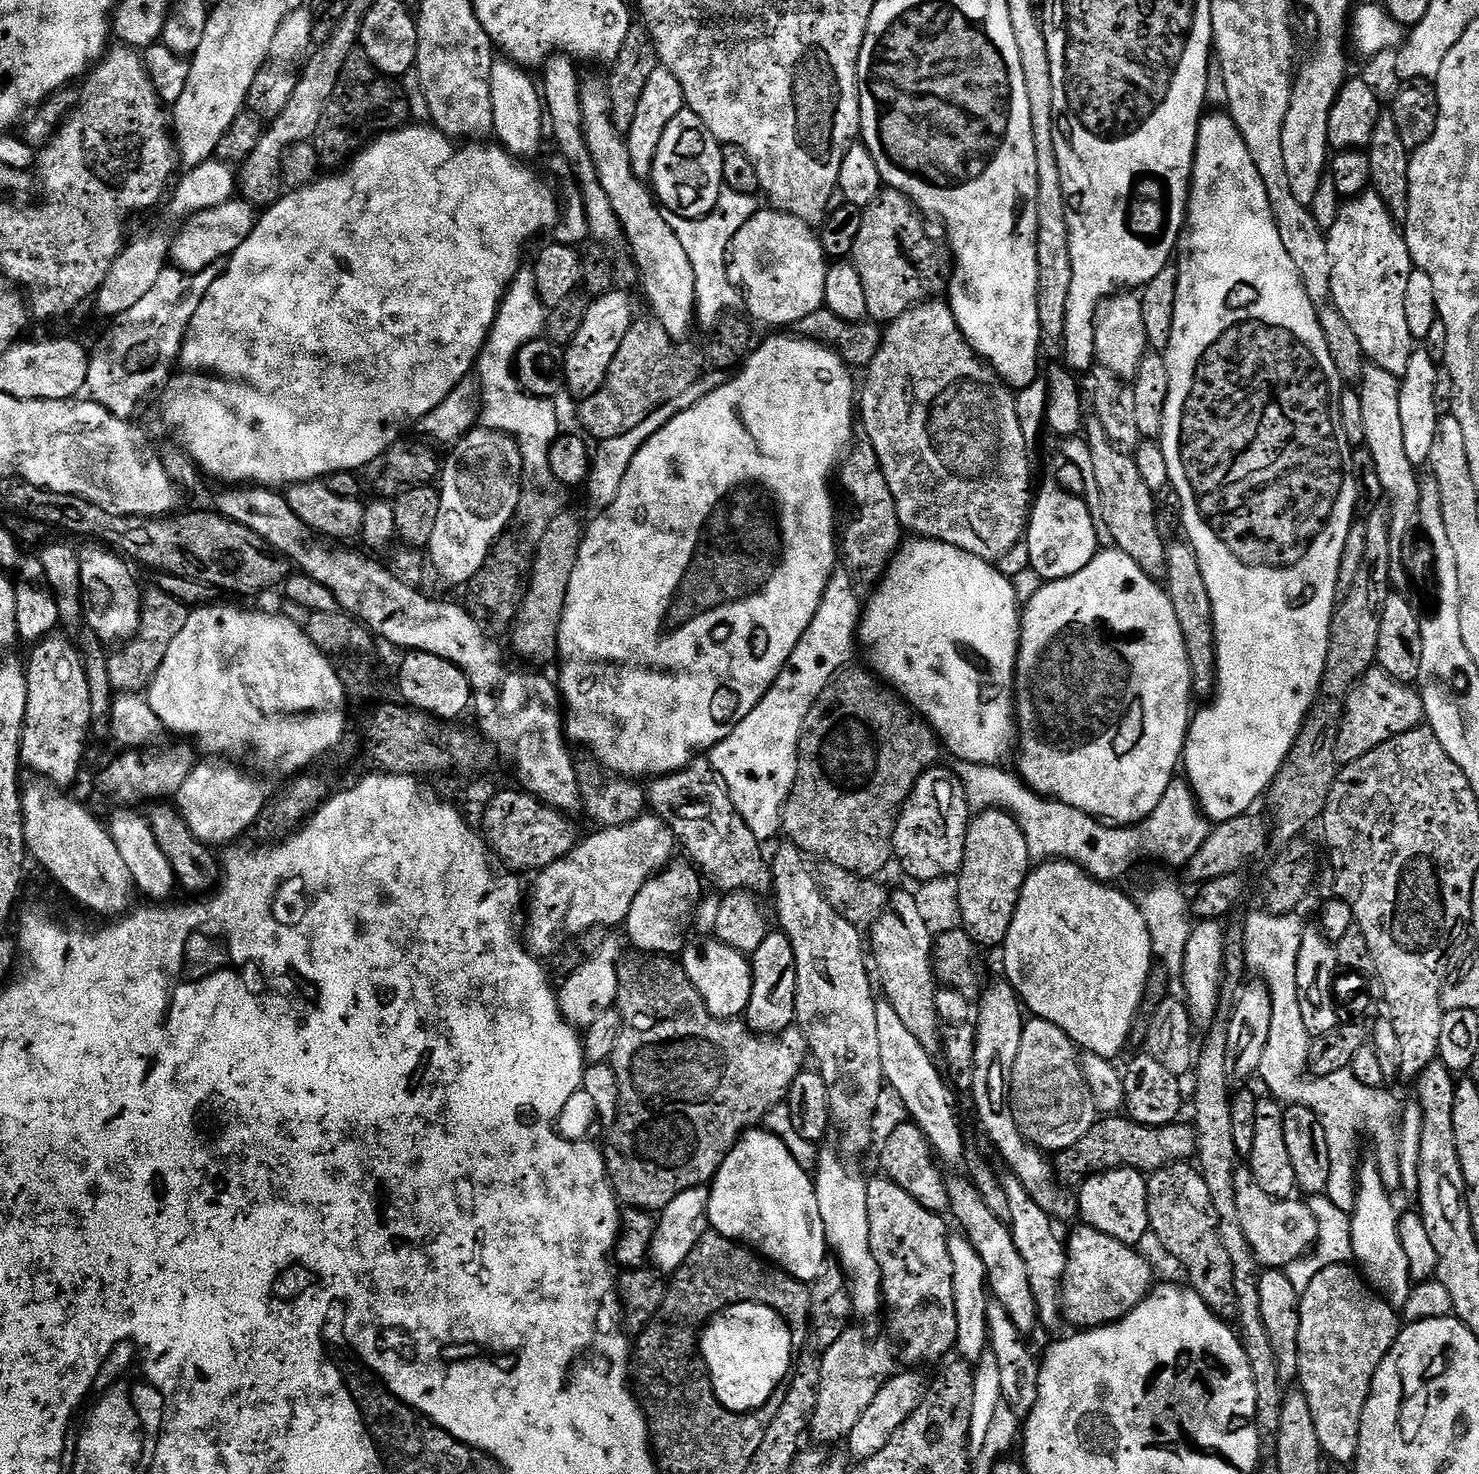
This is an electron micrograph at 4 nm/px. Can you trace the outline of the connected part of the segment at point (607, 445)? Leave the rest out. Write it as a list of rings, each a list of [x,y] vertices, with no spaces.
[[[715,368],[706,370],[701,373],[698,382],[694,382],[685,393],[678,394],[678,396],[672,398],[670,402],[666,402],[657,407],[634,431],[630,431],[618,437],[618,439],[608,438],[599,441],[592,454],[590,474],[586,483],[588,498],[591,506],[595,509],[594,511],[604,511],[613,504],[614,499],[617,497],[618,490],[621,489],[622,480],[624,480],[634,456],[639,451],[640,445],[645,440],[657,433],[662,426],[668,425],[678,414],[684,413],[692,406],[697,405],[702,399],[706,398],[707,395],[714,393],[719,387],[724,386],[726,382],[731,380],[731,377],[731,373],[726,370],[717,370]]]

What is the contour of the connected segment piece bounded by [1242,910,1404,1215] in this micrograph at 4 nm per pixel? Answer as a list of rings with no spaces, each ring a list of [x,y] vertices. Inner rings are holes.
[[[1267,911],[1252,913],[1244,924],[1245,963],[1249,969],[1262,972],[1263,981],[1273,989],[1280,988],[1274,998],[1270,1022],[1270,1038],[1259,1064],[1258,1078],[1268,1088],[1274,1100],[1283,1105],[1304,1104],[1313,1109],[1325,1130],[1330,1155],[1330,1175],[1327,1195],[1334,1206],[1351,1215],[1359,1200],[1358,1185],[1358,1136],[1365,1128],[1374,1139],[1374,1157],[1380,1176],[1389,1193],[1403,1189],[1401,1182],[1401,1122],[1404,1120],[1403,1101],[1398,1100],[1387,1087],[1368,1087],[1362,1084],[1351,1069],[1333,1075],[1319,1077],[1318,1090],[1304,1090],[1302,1080],[1308,1074],[1309,1049],[1312,1037],[1306,1030],[1301,1007],[1297,1002],[1298,951],[1301,950],[1302,934],[1306,924],[1299,913],[1274,915]]]

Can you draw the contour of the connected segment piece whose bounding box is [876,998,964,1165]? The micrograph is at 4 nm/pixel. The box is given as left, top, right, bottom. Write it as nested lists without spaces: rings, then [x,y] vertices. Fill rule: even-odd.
[[[877,999],[878,1040],[882,1045],[882,1070],[887,1083],[892,1084],[902,1094],[906,1102],[911,1123],[917,1124],[926,1134],[933,1152],[945,1165],[960,1164],[964,1160],[964,1132],[960,1129],[960,1120],[956,1117],[956,1108],[952,1105],[953,1089],[949,1081],[936,1069],[933,1053],[925,1050],[910,1034],[902,1018],[890,1006],[886,999]]]

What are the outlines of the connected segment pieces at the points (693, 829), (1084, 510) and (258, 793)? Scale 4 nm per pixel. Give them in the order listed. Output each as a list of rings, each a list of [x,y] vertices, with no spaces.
[[[708,758],[693,759],[691,765],[681,772],[671,772],[668,776],[657,776],[647,785],[648,808],[659,815],[660,819],[676,835],[679,847],[689,852],[691,863],[705,877],[710,876],[721,888],[721,893],[730,892],[755,892],[766,894],[772,892],[772,870],[769,861],[764,860],[760,853],[761,841],[750,834],[750,826],[742,822],[734,802],[728,797],[728,789],[723,780],[716,775],[712,768],[712,761]]]
[[[1059,483],[1039,485],[1032,502],[1032,511],[1028,517],[1026,543],[1028,563],[1044,582],[1061,580],[1078,574],[1094,559],[1101,547],[1096,537],[1098,520],[1092,517],[1087,499],[1070,494]]]
[[[232,762],[197,763],[196,769],[186,778],[186,783],[174,797],[175,807],[180,817],[190,826],[190,830],[202,844],[231,845],[244,831],[251,829],[260,819],[266,803],[264,788],[252,776],[247,776]]]

